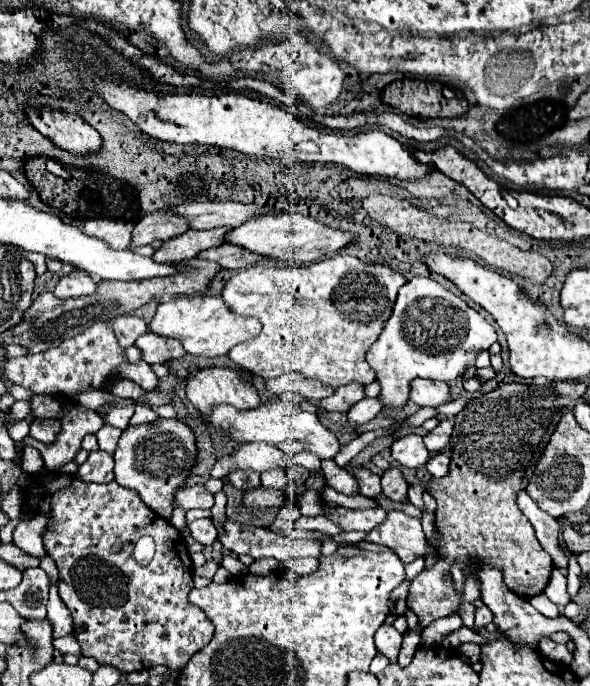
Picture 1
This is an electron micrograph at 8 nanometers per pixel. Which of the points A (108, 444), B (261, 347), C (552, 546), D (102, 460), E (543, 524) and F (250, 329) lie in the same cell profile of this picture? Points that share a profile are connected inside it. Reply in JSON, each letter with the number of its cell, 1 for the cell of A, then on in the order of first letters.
{"A":1,"B":2,"C":3,"D":4,"E":3,"F":5}

